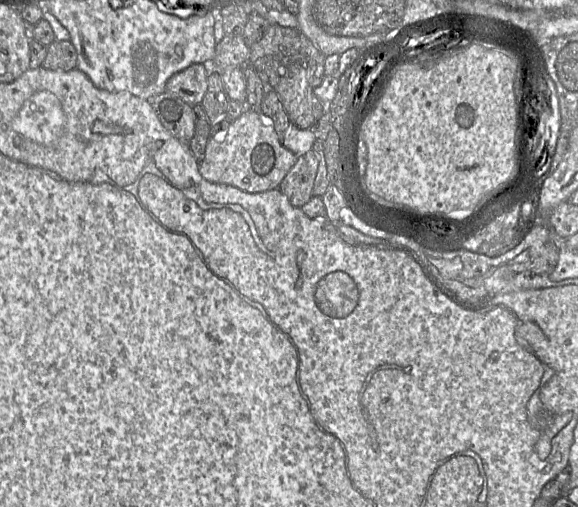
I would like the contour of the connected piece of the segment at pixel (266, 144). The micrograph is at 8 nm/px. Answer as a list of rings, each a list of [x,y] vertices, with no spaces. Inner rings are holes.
[[[247,109],[226,130],[210,135],[205,156],[199,163],[199,172],[209,182],[234,186],[248,193],[258,193],[278,188],[297,158],[280,142],[269,117],[260,109]]]

